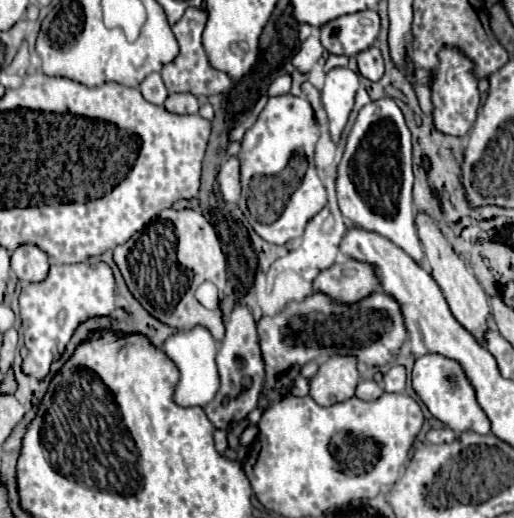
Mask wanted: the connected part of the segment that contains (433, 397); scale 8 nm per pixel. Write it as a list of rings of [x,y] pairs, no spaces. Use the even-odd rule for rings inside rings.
[[[429,353],[415,359],[413,371],[411,371],[411,385],[415,393],[421,397],[421,401],[427,405],[431,415],[445,423],[453,431],[475,431],[479,435],[489,433],[489,419],[485,411],[481,411],[473,385],[469,383],[465,371],[461,371],[461,365],[455,359],[445,359],[445,355]]]

